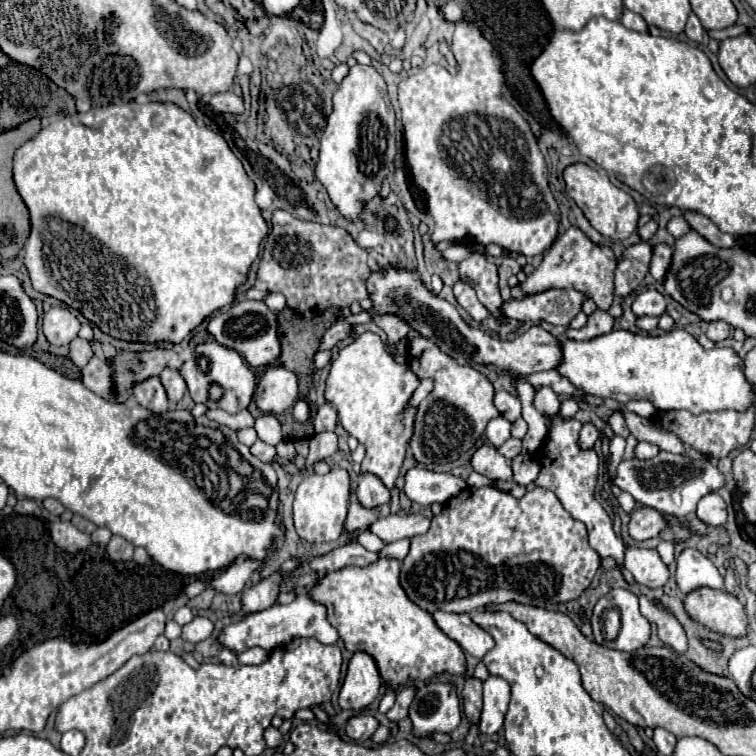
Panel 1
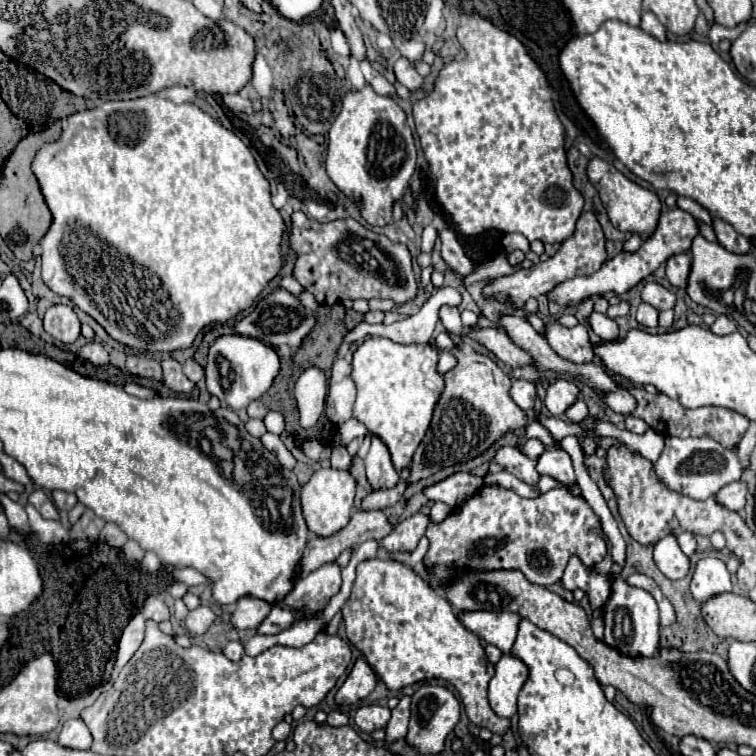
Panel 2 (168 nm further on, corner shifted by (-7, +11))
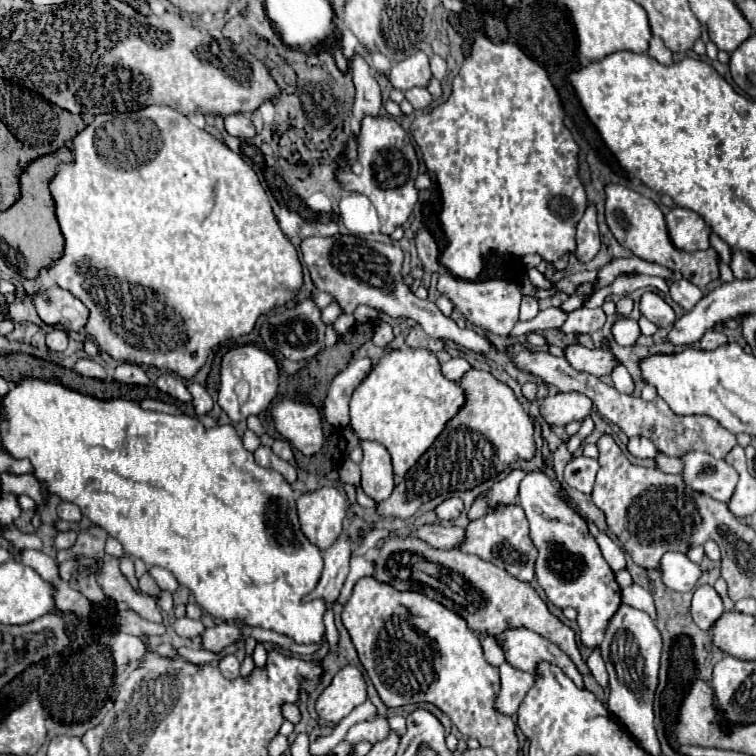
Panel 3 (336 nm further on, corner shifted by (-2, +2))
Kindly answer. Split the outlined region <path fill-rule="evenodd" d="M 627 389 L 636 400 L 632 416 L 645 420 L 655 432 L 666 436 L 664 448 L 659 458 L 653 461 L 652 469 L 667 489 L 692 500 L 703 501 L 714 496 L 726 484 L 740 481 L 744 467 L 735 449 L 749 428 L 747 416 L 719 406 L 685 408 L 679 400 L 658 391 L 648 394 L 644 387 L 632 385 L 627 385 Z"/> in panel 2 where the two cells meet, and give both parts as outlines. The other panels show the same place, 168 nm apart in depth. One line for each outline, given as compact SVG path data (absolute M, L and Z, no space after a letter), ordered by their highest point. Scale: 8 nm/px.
M627 385L631 395L636 400L636 408L632 414L636 418L645 420L649 427L655 432L660 432L663 436L673 436L678 438L713 438L723 448L736 449L739 441L747 433L750 420L747 416L739 415L739 413L719 406L702 406L702 408L685 408L679 400L674 400L658 392L656 394L648 394L644 387L634 387Z
M666 436L659 458L652 463L652 469L661 484L667 489L703 501L714 496L726 484L740 481L743 466L734 449L723 448L713 438L678 438Z

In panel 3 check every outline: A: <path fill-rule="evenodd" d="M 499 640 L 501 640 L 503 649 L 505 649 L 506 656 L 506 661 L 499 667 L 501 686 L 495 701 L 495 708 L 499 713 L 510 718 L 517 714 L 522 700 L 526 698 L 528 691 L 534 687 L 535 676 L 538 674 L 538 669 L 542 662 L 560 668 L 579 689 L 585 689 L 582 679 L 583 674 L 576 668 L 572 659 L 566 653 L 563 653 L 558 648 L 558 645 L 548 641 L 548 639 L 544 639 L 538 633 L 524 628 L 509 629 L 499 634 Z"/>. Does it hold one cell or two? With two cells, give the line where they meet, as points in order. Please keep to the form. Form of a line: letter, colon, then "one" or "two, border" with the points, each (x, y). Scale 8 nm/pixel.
A: two, border (506, 661), (520, 668), (534, 676)

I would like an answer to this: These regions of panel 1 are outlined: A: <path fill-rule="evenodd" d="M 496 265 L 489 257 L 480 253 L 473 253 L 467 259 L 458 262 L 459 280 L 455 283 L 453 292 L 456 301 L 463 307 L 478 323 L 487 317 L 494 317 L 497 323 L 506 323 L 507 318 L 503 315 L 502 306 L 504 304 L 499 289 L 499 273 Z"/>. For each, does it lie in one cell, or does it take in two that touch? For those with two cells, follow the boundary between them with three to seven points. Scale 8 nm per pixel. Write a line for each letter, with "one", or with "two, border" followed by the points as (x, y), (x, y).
A: two, border (459, 281), (466, 282), (473, 289), (477, 300), (491, 315)

